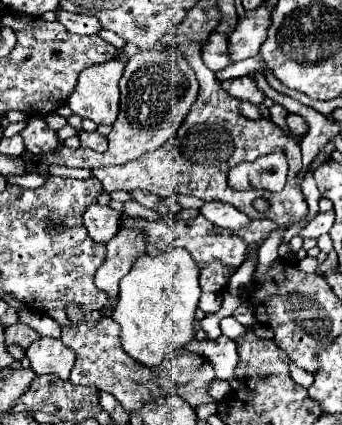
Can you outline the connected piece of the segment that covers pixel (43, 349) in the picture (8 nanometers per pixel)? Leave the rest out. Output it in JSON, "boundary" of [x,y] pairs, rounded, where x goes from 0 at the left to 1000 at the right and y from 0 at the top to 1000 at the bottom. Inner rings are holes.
{"boundary":[[[117,795],[82,824],[76,838],[88,842],[94,871],[117,880],[164,880],[175,894],[199,894],[205,871],[222,852],[222,833],[181,809],[181,800],[158,795]]]}

